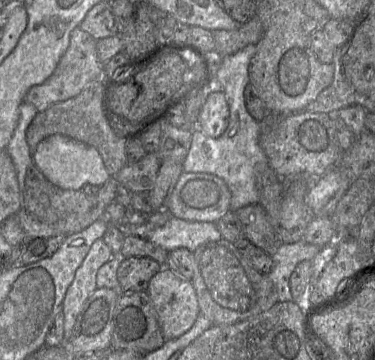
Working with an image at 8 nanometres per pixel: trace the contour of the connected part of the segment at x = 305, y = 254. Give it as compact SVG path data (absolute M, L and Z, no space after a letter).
M300 240L293 243L283 243L272 257L272 268L267 277L272 281L279 302L292 301L289 279L296 265L303 260L310 260L320 252L324 246L318 246Z

